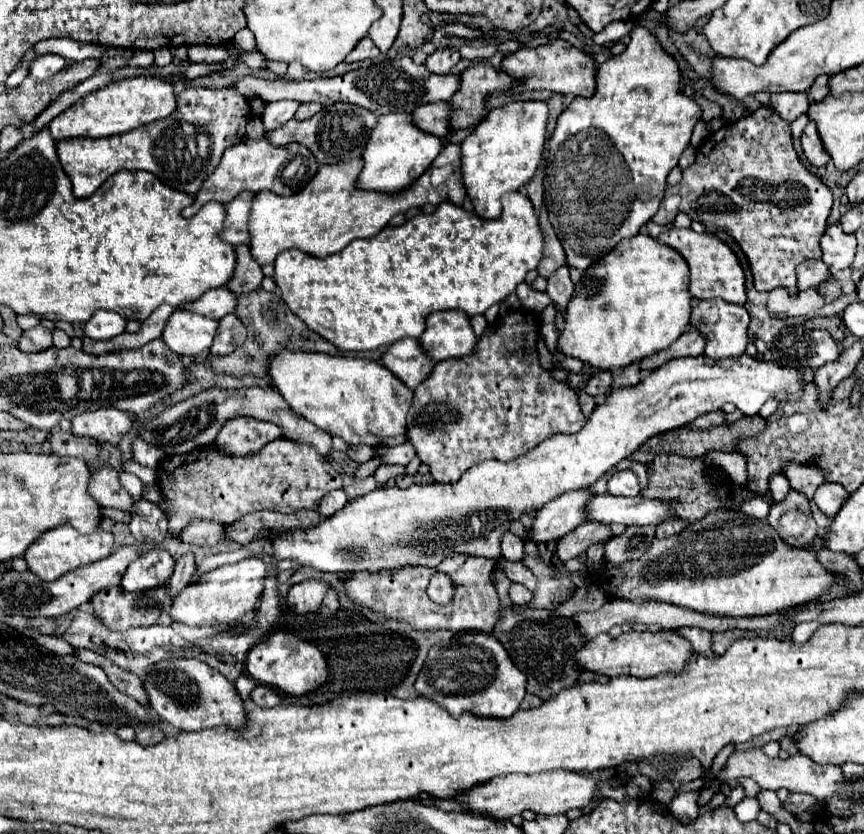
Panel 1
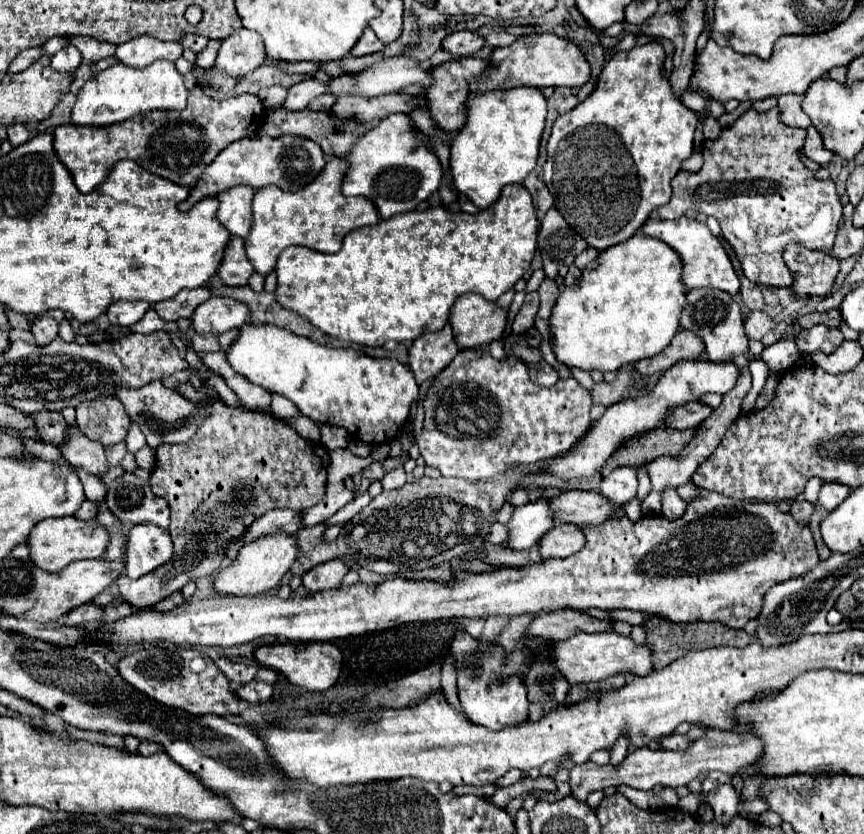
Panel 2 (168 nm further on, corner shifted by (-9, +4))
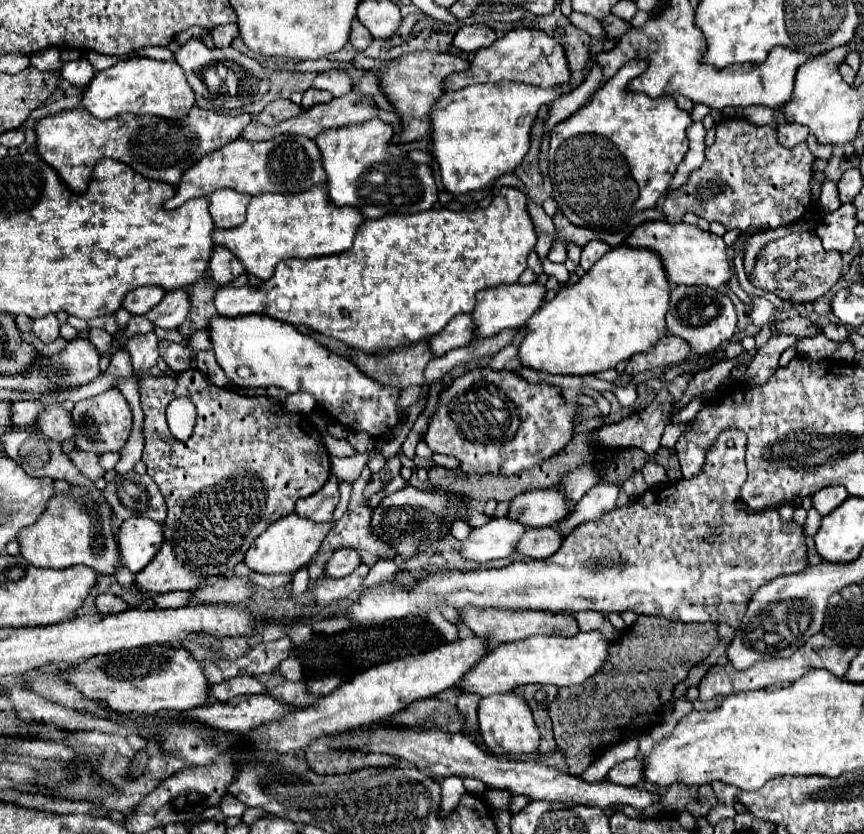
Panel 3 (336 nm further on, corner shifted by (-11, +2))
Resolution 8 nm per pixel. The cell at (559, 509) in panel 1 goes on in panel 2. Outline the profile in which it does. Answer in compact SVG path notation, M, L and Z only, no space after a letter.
M540 499L536 503L526 503L522 507L514 507L514 513L508 527L508 539L502 547L512 551L522 551L540 541L540 537L552 529L552 517L548 513L548 501Z

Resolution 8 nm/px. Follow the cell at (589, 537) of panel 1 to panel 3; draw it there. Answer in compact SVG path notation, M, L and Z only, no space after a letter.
M552 527L528 529L528 533L524 533L524 537L520 539L518 553L530 559L548 559L562 547L562 541L564 537Z

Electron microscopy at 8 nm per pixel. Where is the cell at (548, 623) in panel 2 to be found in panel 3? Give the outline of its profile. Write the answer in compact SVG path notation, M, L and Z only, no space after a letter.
M464 609L460 613L462 623L466 623L478 639L488 643L490 649L508 643L520 641L532 635L562 635L574 637L580 633L576 619L570 613L544 613L544 611L508 611L508 609Z

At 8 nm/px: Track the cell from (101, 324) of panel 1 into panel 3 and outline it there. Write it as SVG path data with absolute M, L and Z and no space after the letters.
M144 287L144 289L134 289L132 293L128 293L128 297L124 299L124 309L130 315L146 315L148 311L152 311L164 297L164 289L156 289L156 287Z

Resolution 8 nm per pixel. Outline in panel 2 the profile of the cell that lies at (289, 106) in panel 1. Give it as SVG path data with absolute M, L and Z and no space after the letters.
M310 77L310 79L304 79L304 81L296 83L294 87L290 87L284 107L290 109L290 111L306 109L308 103L310 103L314 97L326 93L326 87L328 87L328 83L316 81L316 79L312 79L312 77Z

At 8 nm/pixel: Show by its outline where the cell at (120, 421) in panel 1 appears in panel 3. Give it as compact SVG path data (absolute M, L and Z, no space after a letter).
M110 389L106 393L76 403L72 411L72 421L78 427L76 447L82 451L94 451L94 453L120 451L132 431L132 411L118 389Z

